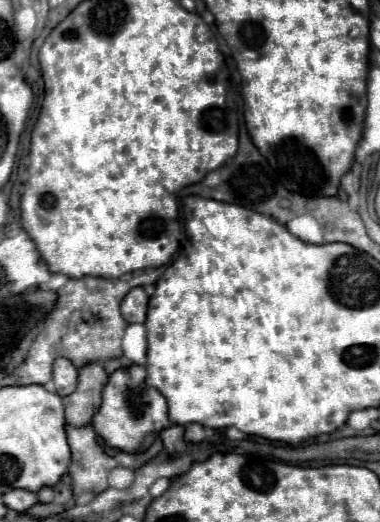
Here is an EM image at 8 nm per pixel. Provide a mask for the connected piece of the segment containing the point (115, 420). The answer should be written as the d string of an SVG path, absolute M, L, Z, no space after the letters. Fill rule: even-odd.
M143 365L117 369L109 375L109 381L101 391L101 407L91 419L95 433L109 447L119 447L119 451L145 451L153 439L171 425L165 397L157 389L145 385L145 375Z

